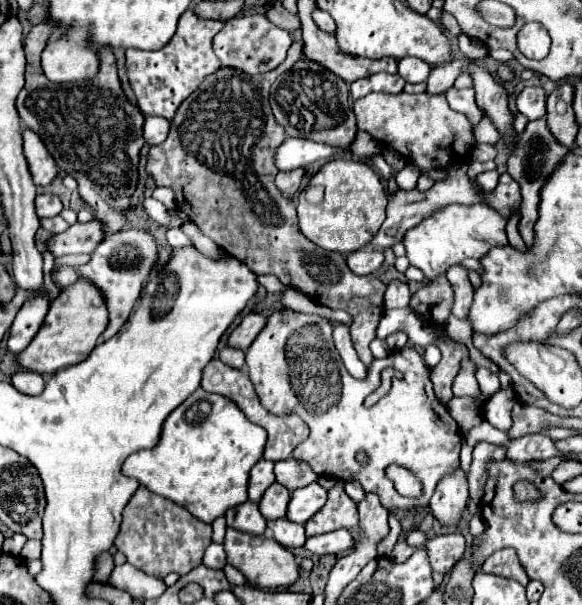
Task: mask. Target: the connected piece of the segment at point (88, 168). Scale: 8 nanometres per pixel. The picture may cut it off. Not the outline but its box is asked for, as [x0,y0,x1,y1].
[16,21,142,233]

